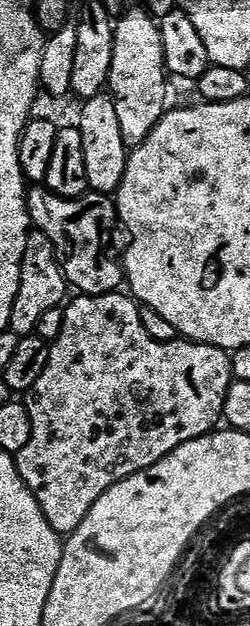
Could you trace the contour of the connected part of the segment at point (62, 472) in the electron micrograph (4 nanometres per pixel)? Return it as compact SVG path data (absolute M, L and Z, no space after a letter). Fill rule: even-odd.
M120 291L108 292L102 296L81 294L76 297L78 300L70 299L68 301L67 307L64 309L65 321L62 333L59 334L57 340L52 341L49 349L47 370L43 370L43 378L39 378L39 382L35 382L35 386L29 391L27 399L24 401L31 418L31 442L27 442L27 446L23 446L23 450L16 452L17 469L23 482L27 482L31 494L35 494L47 522L51 522L53 529L62 534L79 530L83 518L87 518L87 514L91 514L91 506L95 506L95 502L99 502L99 498L103 498L103 494L107 494L107 490L111 490L111 486L131 478L131 474L135 474L139 470L147 470L151 466L155 466L155 462L159 462L167 454L171 454L171 450L200 436L208 436L210 432L214 431L222 423L225 399L229 393L230 384L234 383L233 361L226 349L216 348L210 344L194 344L192 340L184 338L167 342L159 342L155 338L151 338L151 334L147 334L147 326L143 326L138 301L134 300L132 295L121 295Z

